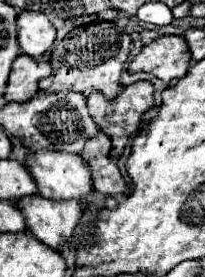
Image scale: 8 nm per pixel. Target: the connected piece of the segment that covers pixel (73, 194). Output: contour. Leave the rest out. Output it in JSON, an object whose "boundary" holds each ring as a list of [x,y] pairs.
{"boundary":[[[37,150],[29,152],[25,166],[29,174],[33,176],[39,194],[49,200],[81,200],[87,196],[93,196],[93,184],[91,184],[91,172],[87,162],[79,154],[69,152],[55,152],[55,150]]]}

